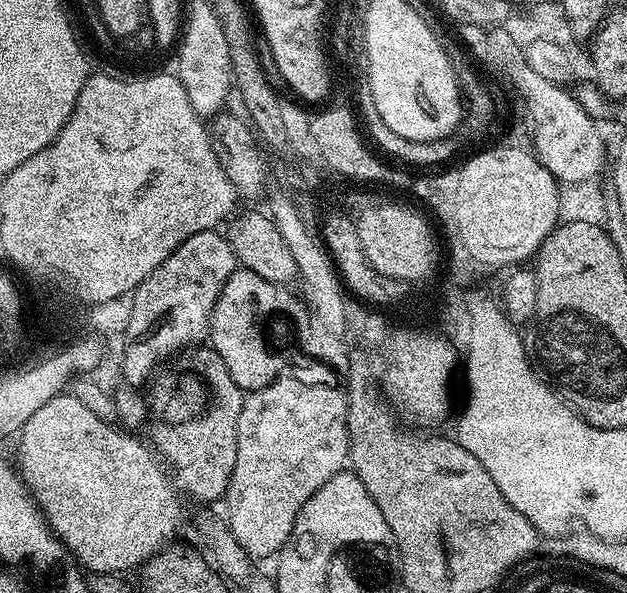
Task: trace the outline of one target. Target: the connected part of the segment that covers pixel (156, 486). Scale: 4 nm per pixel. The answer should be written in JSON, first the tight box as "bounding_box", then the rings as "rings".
{"bounding_box":[16,394,178,574],"rings":[[[61,394],[52,398],[45,403],[42,411],[28,418],[28,422],[23,426],[22,435],[17,441],[18,460],[16,459],[16,467],[22,477],[22,482],[38,503],[38,509],[42,511],[42,517],[46,520],[46,525],[54,531],[58,541],[67,553],[70,552],[86,567],[87,573],[115,573],[126,574],[129,568],[134,570],[141,569],[142,565],[158,551],[159,548],[166,547],[175,539],[174,531],[178,528],[178,496],[174,493],[174,484],[170,481],[162,464],[156,457],[150,453],[150,448],[138,436],[133,436],[130,432],[121,432],[117,428],[117,423],[105,420],[93,413],[88,406],[84,406],[71,394]]]}

